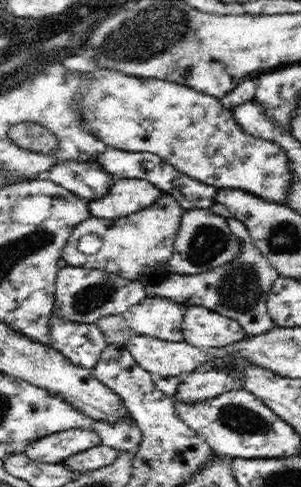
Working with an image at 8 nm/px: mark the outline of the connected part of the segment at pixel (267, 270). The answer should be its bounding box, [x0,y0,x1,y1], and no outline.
[146,216,280,336]

